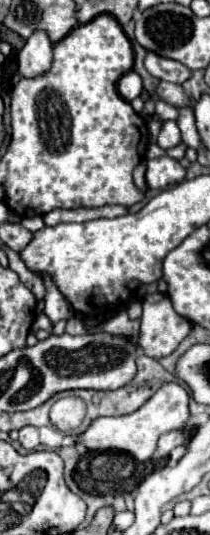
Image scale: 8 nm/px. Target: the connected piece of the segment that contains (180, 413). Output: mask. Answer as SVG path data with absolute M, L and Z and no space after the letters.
M169 382L163 384L139 410L125 416L93 420L93 424L83 434L79 434L77 442L85 444L89 450L123 450L135 456L137 460L145 462L153 456L159 436L171 430L183 430L187 426L187 420L189 420L189 394L181 384Z

